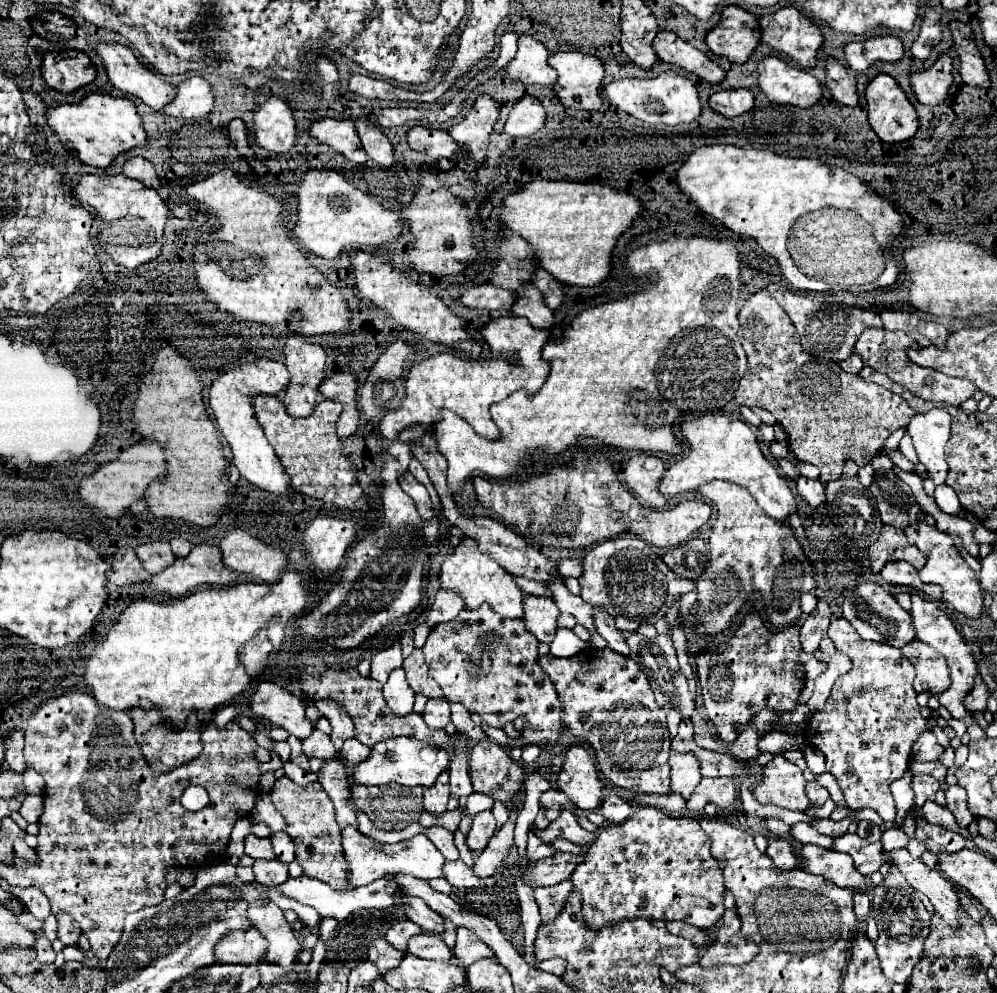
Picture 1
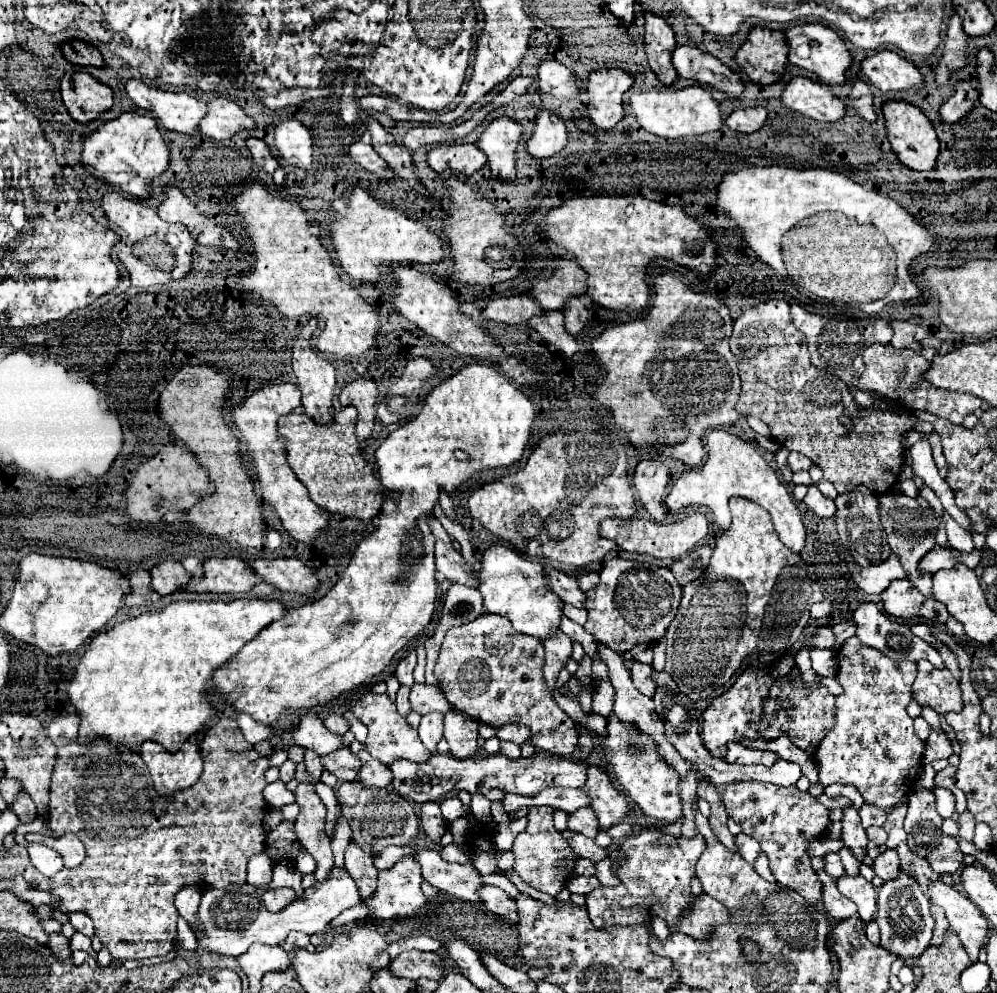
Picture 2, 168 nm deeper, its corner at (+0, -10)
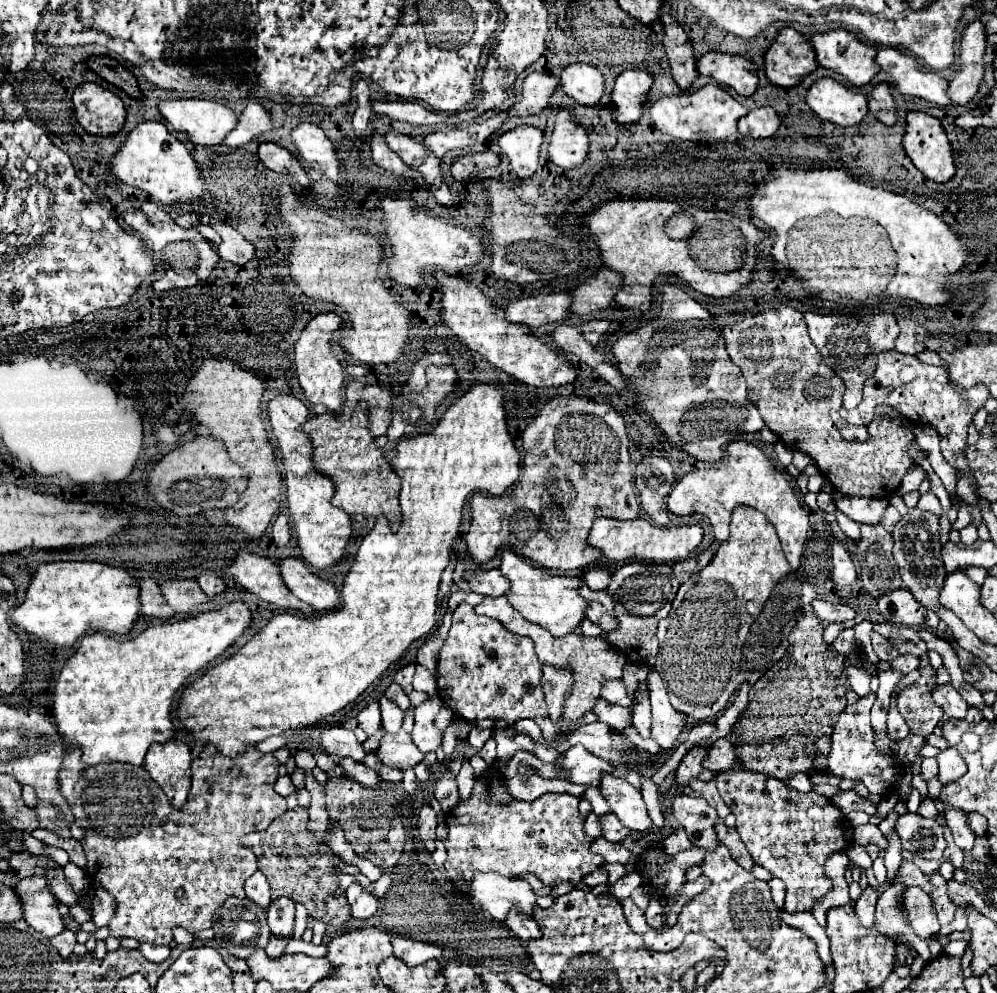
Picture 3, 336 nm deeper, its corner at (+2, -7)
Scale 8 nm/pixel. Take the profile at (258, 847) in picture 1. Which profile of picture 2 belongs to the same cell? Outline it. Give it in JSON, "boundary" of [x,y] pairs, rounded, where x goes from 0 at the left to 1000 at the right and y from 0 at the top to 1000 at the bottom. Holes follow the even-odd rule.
{"boundary":[[[267,859],[257,861],[249,869],[249,889],[255,893],[267,893],[273,887],[273,867],[267,863]]]}

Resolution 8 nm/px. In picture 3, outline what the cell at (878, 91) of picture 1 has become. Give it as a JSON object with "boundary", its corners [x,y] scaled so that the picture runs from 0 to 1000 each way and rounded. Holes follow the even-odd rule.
{"boundary":[[[909,113],[907,153],[917,167],[937,183],[951,183],[957,177],[955,149],[945,125],[927,113]]]}

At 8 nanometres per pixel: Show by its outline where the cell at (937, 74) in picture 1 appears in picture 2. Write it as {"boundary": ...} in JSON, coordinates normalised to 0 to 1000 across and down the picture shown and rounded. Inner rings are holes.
{"boundary":[[[963,82],[959,94],[943,108],[943,118],[949,124],[959,124],[963,120],[967,120],[979,106],[983,100],[983,92],[973,88],[973,84]]]}

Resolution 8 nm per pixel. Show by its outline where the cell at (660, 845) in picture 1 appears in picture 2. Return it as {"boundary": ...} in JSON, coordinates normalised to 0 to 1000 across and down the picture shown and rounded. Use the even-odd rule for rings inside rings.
{"boundary":[[[646,833],[628,843],[622,855],[628,859],[628,867],[618,875],[618,883],[624,887],[620,893],[600,893],[588,901],[588,915],[594,930],[604,936],[612,932],[642,932],[652,930],[656,923],[666,925],[672,934],[678,934],[688,915],[694,911],[692,887],[696,883],[698,867],[708,855],[704,841],[696,845],[668,841],[662,833]]]}

